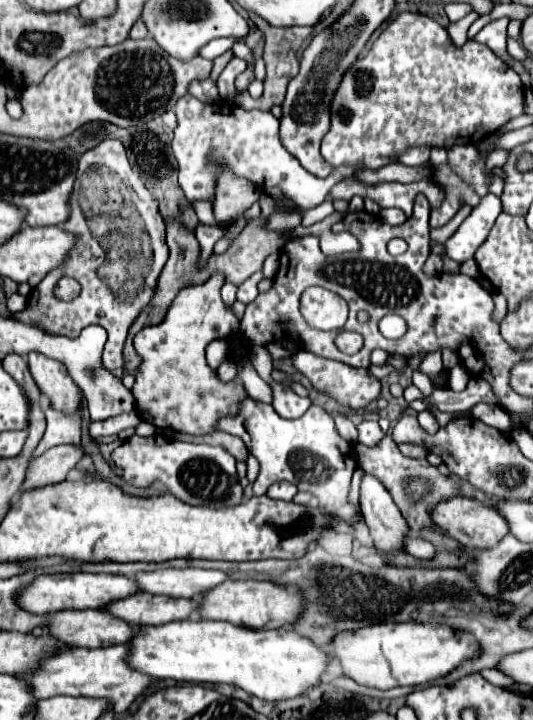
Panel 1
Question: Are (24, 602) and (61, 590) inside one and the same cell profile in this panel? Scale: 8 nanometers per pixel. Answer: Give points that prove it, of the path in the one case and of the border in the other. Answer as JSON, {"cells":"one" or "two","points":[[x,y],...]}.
{"cells":"one","points":[[51,585]]}

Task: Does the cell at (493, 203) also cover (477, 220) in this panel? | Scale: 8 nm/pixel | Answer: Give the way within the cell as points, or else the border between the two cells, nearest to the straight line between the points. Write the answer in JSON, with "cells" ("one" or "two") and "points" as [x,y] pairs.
{"cells":"one","points":[[476,219]]}

